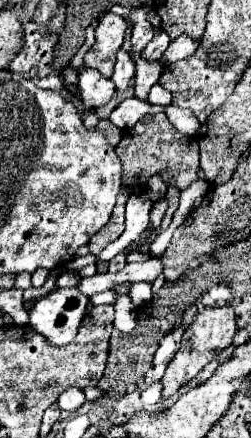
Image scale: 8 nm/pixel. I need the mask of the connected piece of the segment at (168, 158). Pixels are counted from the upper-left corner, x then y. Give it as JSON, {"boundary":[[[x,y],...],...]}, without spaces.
{"boundary":[[[165,114],[143,116],[133,128],[123,132],[123,138],[115,150],[123,164],[123,178],[133,178],[141,186],[147,186],[147,180],[155,174],[159,174],[167,186],[177,186],[179,190],[197,180],[199,146],[193,136],[179,134]]]}

